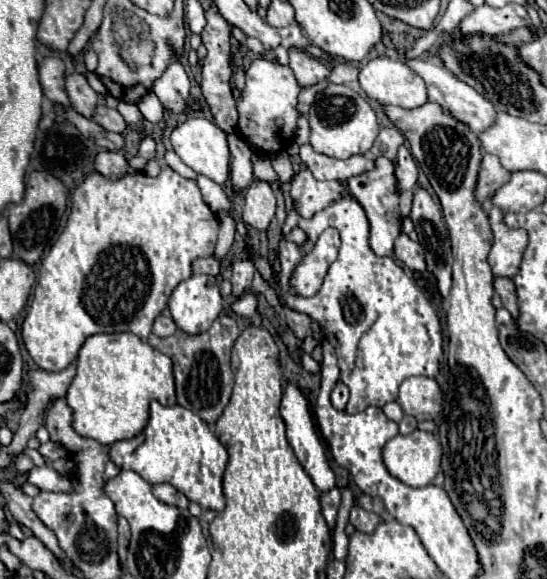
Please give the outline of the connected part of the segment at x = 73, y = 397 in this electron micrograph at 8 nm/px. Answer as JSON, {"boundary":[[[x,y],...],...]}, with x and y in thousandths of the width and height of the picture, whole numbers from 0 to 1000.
{"boundary":[[[241,573],[165,580],[143,608],[139,632],[143,642],[124,670],[121,694],[132,705],[132,739],[154,756],[194,770],[245,756],[271,729],[274,691],[307,701],[322,698],[314,622],[241,580]]]}

